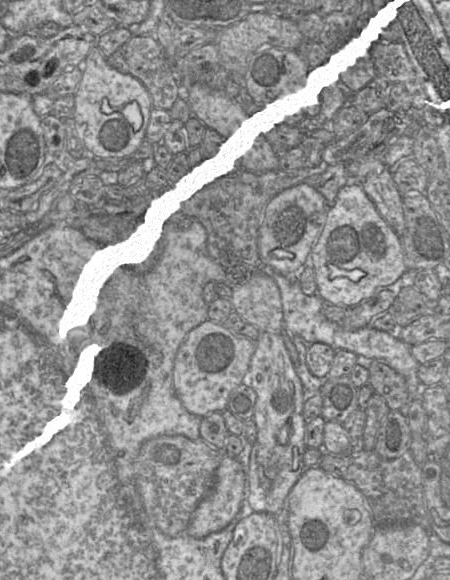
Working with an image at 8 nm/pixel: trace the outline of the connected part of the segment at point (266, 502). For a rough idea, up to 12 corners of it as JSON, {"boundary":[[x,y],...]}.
{"boundary":[[280,335],[245,384],[257,427],[245,508],[277,514],[305,470],[304,388]]}

